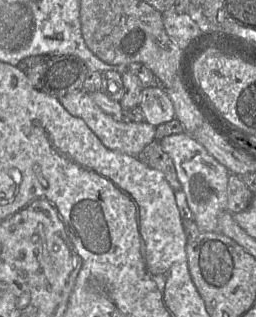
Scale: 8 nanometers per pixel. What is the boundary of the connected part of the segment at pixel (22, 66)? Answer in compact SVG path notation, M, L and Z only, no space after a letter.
M34 55L16 65L39 92L57 99L84 90L88 74L86 64L74 55Z

